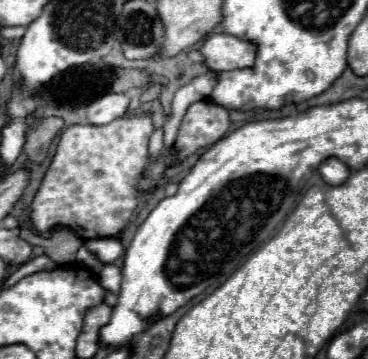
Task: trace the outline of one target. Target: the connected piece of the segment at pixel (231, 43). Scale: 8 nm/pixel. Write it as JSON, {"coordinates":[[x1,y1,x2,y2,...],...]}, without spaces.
{"coordinates":[[212,33,210,37,206,37,200,49,200,53,206,59,206,67,214,71,254,67,256,51,258,51,256,43,226,33]]}

